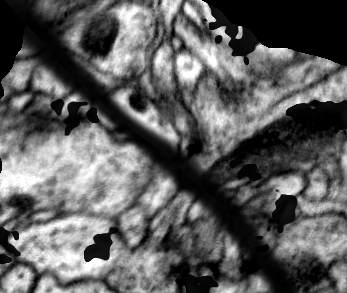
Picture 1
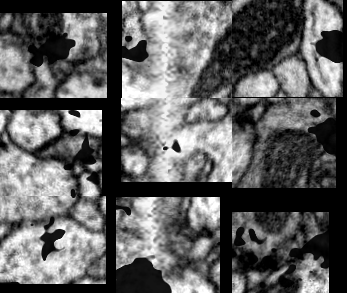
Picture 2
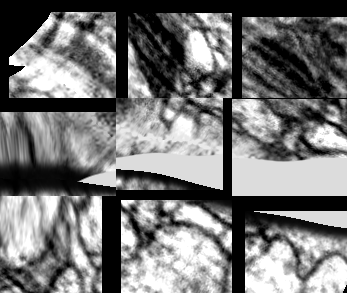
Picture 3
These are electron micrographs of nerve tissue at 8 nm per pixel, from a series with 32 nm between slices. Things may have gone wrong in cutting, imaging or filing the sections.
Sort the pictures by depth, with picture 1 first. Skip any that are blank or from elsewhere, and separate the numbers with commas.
1, 2, 3

